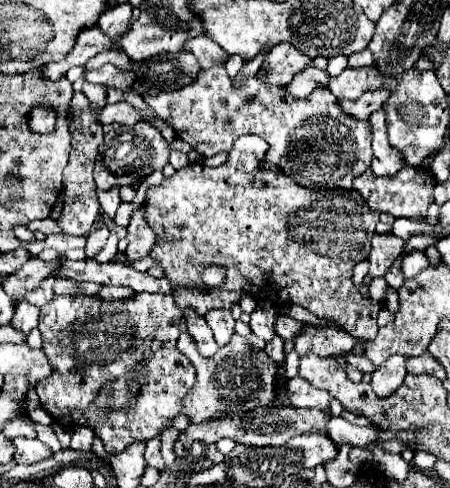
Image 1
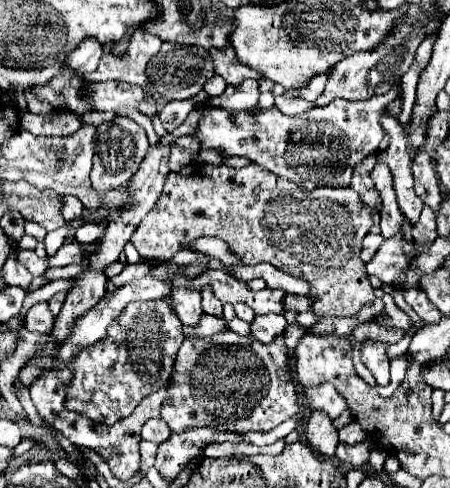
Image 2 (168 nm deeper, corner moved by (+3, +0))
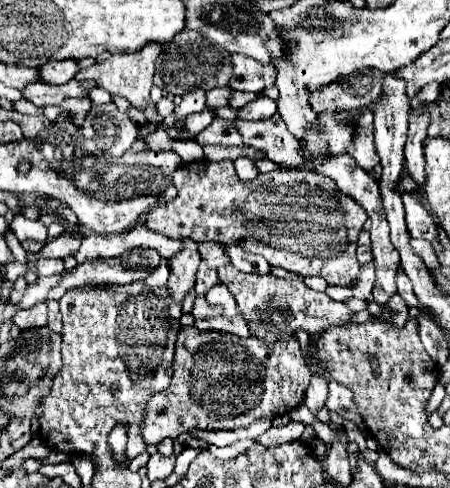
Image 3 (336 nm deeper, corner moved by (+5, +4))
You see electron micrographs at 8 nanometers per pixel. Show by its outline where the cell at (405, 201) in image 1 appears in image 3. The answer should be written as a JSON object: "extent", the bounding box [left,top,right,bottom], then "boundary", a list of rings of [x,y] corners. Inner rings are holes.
{"extent":[347,111,380,171],"boundary":[[[365,111],[357,121],[357,137],[353,145],[347,149],[347,153],[355,157],[355,165],[361,165],[361,169],[367,169],[367,171],[371,171],[380,162],[379,155],[375,153],[371,111]]]}

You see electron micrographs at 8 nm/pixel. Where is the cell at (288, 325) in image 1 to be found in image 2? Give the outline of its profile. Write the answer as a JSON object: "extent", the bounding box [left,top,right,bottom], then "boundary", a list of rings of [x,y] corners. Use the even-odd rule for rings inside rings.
{"extent":[251,313,281,343],"boundary":[[[269,313],[265,317],[255,317],[251,323],[251,335],[253,335],[253,339],[257,339],[261,343],[273,341],[273,337],[277,337],[277,333],[281,333],[281,315]]]}

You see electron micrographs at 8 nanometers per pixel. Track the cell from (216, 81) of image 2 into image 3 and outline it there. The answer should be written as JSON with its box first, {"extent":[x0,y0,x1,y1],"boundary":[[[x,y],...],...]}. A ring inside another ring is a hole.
{"extent":[174,89,205,120],"boundary":[[[193,89],[187,95],[183,95],[181,99],[183,101],[174,109],[174,114],[181,120],[205,107],[205,91],[203,89]]]}

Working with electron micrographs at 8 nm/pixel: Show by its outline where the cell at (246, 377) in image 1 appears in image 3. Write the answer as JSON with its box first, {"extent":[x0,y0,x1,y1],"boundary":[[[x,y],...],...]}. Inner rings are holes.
{"extent":[141,327,311,445],"boundary":[[[183,327],[175,343],[171,385],[147,403],[141,435],[147,445],[157,445],[165,437],[175,439],[191,429],[239,429],[257,419],[271,421],[303,403],[309,379],[311,371],[297,337],[283,337],[269,347],[257,337],[241,339],[231,333],[199,333],[195,327]]]}

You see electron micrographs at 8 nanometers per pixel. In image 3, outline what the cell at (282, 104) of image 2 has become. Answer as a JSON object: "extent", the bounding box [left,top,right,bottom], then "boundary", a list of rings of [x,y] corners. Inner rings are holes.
{"extent":[239,97,277,119],"boundary":[[[259,97],[251,103],[247,103],[241,111],[239,111],[239,119],[267,119],[269,115],[273,115],[277,111],[277,103],[269,97]]]}

